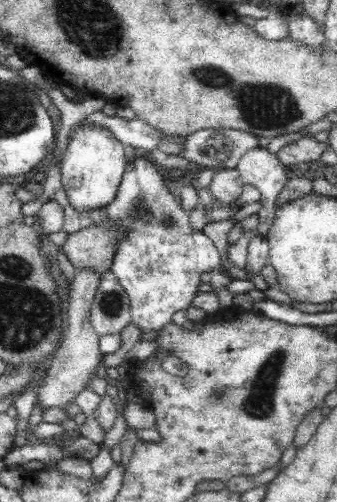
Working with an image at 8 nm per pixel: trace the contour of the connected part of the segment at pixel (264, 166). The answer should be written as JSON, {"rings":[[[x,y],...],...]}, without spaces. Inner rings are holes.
{"rings":[[[251,149],[247,151],[237,165],[237,171],[241,173],[243,181],[247,185],[255,185],[261,191],[263,209],[259,211],[261,223],[257,229],[257,235],[267,237],[269,227],[273,225],[273,219],[277,215],[275,199],[281,193],[281,189],[287,183],[285,165],[277,159],[275,153],[267,153],[265,149]]]}

